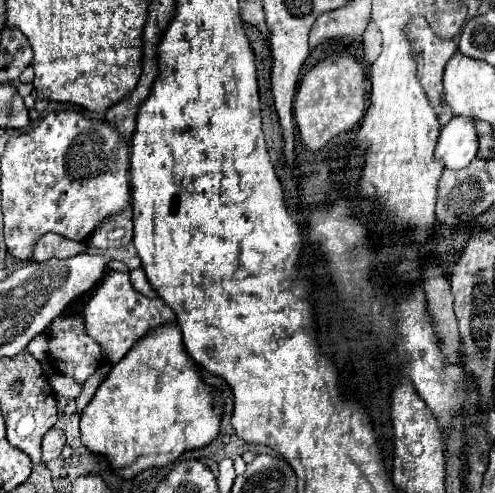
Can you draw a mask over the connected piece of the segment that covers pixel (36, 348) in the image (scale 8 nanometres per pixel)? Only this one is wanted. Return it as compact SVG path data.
M42 332L42 334L34 336L34 338L30 340L30 344L28 344L26 350L28 350L36 360L46 360L46 356L48 356L48 338L46 338L46 334Z

